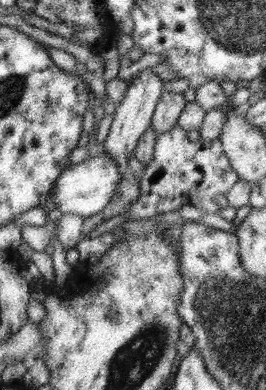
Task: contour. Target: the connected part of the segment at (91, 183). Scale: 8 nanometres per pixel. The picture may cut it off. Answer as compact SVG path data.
M103 153L99 157L89 157L77 164L70 163L68 168L63 170L52 188L53 202L61 210L61 214L75 213L77 216L88 217L101 212L111 202L120 181L119 166L115 164L110 154Z

